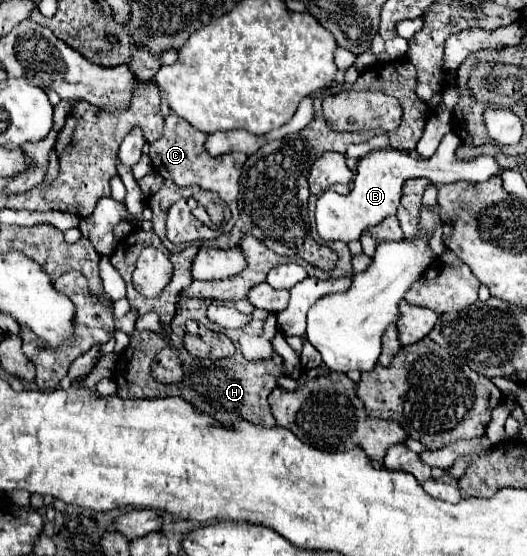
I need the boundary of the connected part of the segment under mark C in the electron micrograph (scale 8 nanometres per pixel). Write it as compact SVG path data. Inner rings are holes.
M169 112L165 118L163 136L157 142L149 144L149 156L153 158L153 170L159 176L173 180L177 184L197 184L203 190L217 192L221 196L221 200L225 204L229 204L229 208L233 210L233 220L235 220L235 200L237 200L237 192L239 192L237 180L239 180L241 168L243 168L243 162L247 160L247 156L243 152L209 156L207 150L199 148L199 136L207 136L207 134L201 130L195 130L193 126L189 126L189 122L185 122L177 114Z

